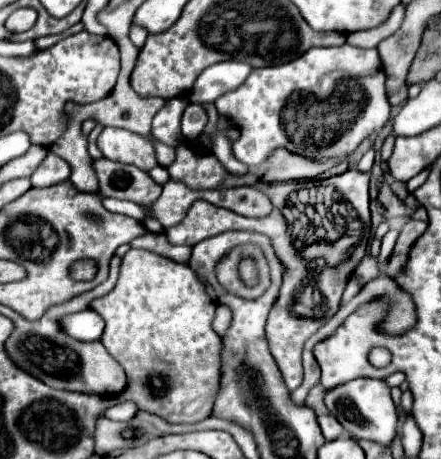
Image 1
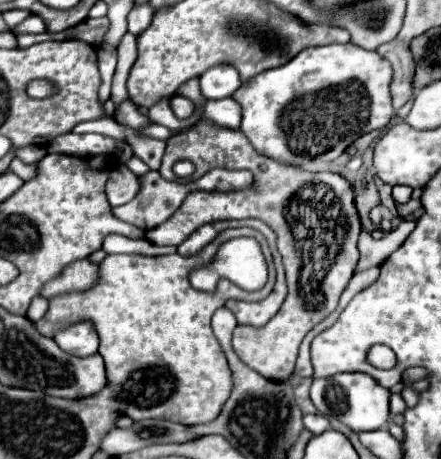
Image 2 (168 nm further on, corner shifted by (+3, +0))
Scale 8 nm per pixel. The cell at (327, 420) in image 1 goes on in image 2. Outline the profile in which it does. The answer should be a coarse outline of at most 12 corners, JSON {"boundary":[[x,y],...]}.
{"boundary":[[304,415],[304,427],[320,435],[330,427],[322,415]]}

